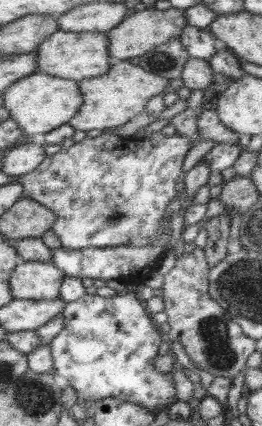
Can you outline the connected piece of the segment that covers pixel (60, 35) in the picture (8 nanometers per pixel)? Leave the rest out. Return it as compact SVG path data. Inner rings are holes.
M61 29L43 42L39 51L40 69L38 71L74 79L78 82L102 77L110 73L115 62L110 54L110 45L108 32L70 32Z

